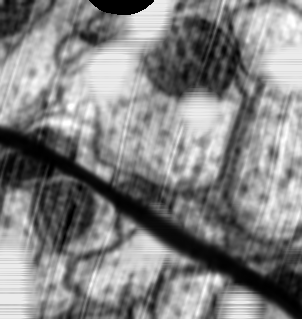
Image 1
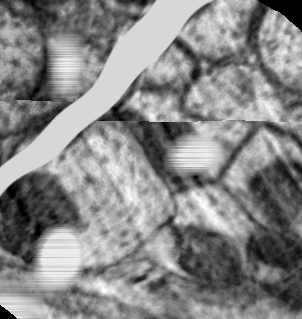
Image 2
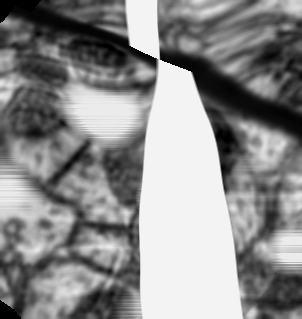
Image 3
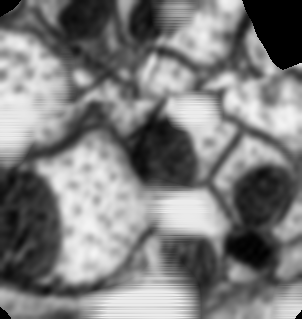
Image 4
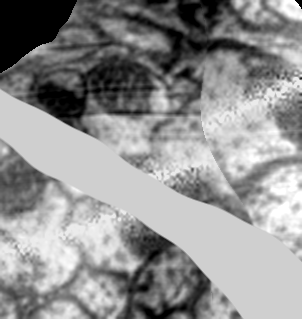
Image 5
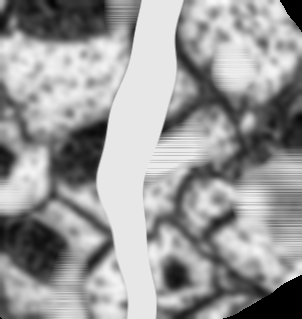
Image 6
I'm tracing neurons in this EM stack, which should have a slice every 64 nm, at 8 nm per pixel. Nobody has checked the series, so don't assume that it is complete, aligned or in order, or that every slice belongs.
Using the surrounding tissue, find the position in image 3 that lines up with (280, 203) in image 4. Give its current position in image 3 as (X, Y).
(20, 99)

